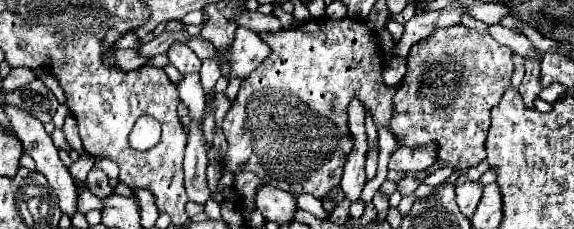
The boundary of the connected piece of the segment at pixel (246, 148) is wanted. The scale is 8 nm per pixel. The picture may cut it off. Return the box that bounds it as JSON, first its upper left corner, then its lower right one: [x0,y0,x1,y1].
[222,20,396,212]

